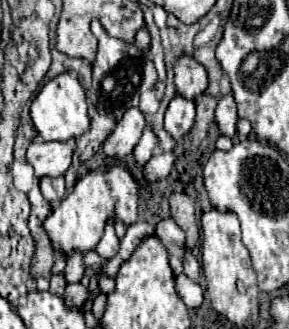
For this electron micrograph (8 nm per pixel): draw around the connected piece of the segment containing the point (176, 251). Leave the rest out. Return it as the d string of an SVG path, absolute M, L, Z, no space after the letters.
M168 218L168 220L162 220L158 226L156 226L156 236L164 242L166 250L168 250L168 256L170 256L170 266L172 266L172 272L176 276L182 274L182 256L184 256L184 232L180 230L180 226Z

